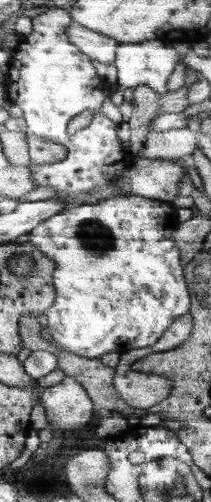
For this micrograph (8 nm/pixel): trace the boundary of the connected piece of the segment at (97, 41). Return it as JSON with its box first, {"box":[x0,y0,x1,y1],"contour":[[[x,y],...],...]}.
{"box":[69,23,121,65],"contour":[[[73,23],[69,27],[69,35],[71,35],[71,41],[79,47],[79,51],[89,55],[93,61],[103,65],[115,65],[117,49],[121,47],[117,39],[111,39],[109,35],[87,29],[81,23]]]}

